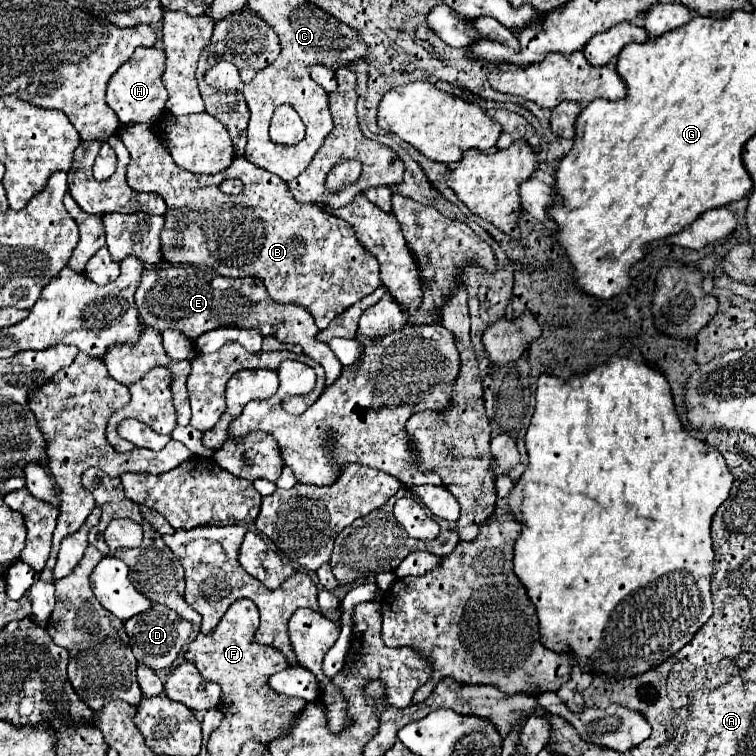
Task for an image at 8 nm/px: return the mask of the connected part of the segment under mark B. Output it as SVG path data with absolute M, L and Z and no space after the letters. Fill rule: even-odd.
M133 124L127 130L119 128L115 134L123 140L131 154L131 162L127 166L129 188L133 188L135 192L155 192L163 196L167 204L165 226L161 232L163 256L167 262L207 266L213 268L217 274L231 278L259 278L275 302L297 304L309 310L319 330L327 328L339 312L353 306L357 300L375 292L381 286L379 264L375 256L371 256L371 252L365 250L365 246L357 240L353 228L341 218L329 214L323 204L301 204L293 200L287 184L279 176L257 168L243 156L235 158L225 174L195 174L179 168L173 162L171 154L157 140L149 124ZM223 178L239 178L245 184L243 192L237 196L223 194L219 190L219 182Z

